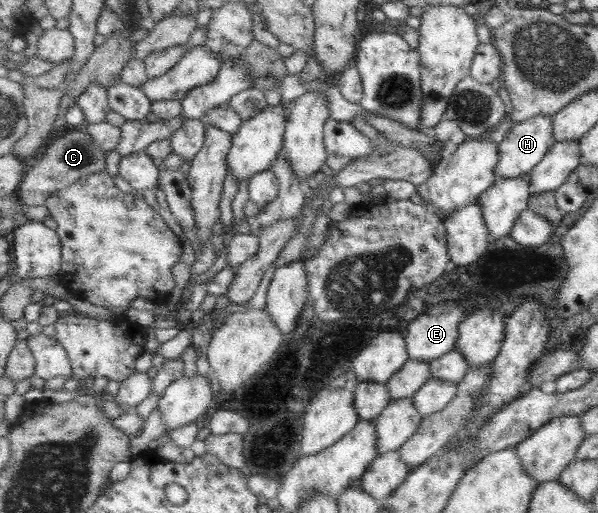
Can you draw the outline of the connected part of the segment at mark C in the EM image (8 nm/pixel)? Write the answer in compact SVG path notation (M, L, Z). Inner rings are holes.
M83 127L79 131L73 130L52 143L40 161L30 162L18 194L24 205L47 207L47 200L54 194L59 194L60 191L73 186L84 177L106 171L106 168L108 168L107 152L94 142L90 131Z

